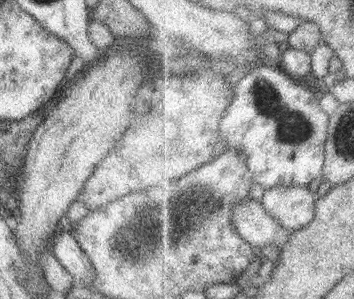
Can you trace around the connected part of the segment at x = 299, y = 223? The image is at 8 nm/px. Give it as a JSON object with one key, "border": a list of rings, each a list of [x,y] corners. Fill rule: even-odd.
{"border":[[[282,186],[267,190],[262,200],[270,215],[277,218],[285,230],[297,232],[316,220],[320,195],[309,187]]]}

